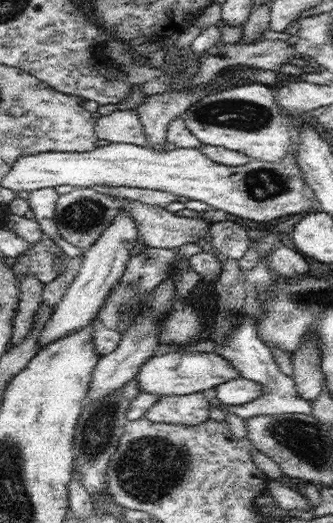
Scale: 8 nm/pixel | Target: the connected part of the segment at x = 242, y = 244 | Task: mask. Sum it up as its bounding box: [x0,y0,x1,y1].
[209,221,251,260]

